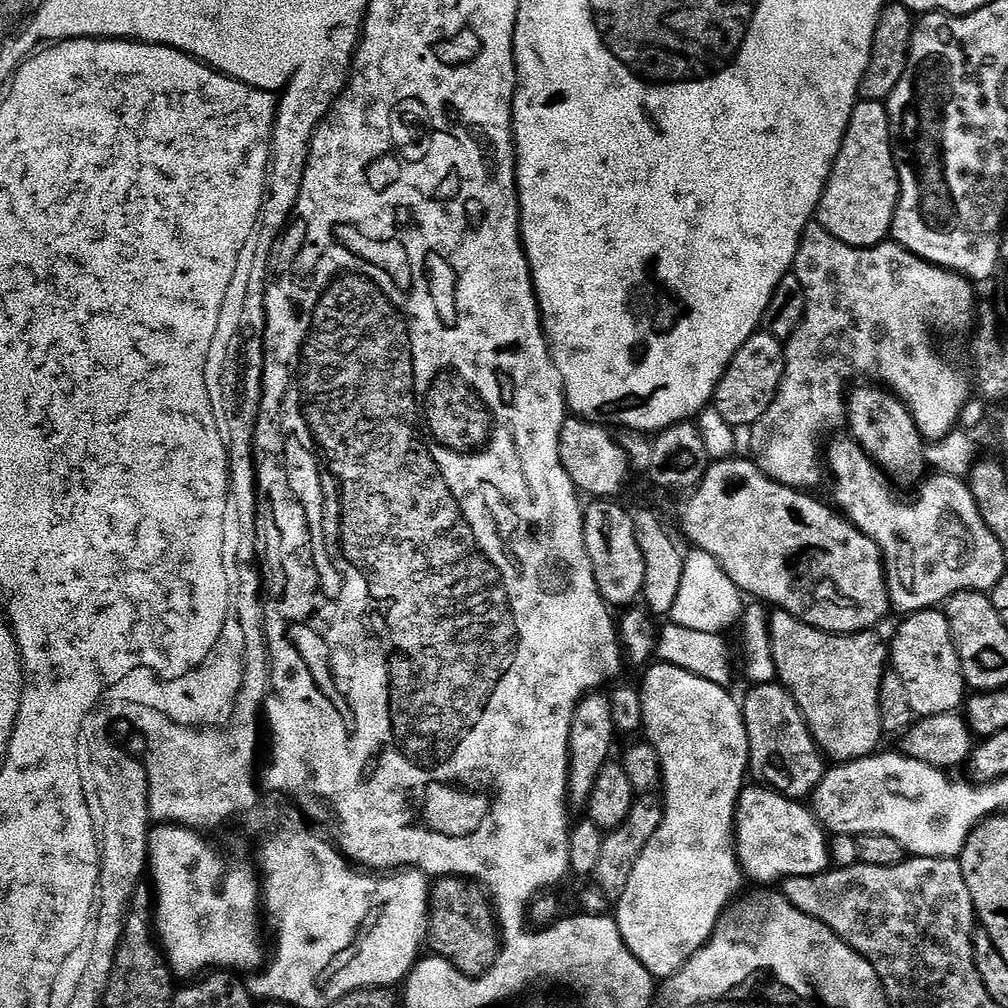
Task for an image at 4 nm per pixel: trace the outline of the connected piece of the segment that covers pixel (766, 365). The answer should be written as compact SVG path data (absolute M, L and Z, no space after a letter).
M757 330L734 354L734 358L728 364L728 369L722 374L722 378L716 387L714 407L718 414L734 430L747 429L774 402L776 391L780 389L782 374L784 373L784 344L778 337L769 332Z

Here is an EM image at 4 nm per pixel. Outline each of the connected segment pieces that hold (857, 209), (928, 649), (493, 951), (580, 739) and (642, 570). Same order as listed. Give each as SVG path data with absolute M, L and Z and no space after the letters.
M861 99L852 110L844 141L832 164L832 172L828 175L828 184L824 188L820 204L816 207L815 219L834 238L855 248L869 248L875 244L883 244L889 239L892 218L896 213L896 202L899 197L900 183L896 173L896 163L892 157L887 107L878 100Z
M928 608L924 612L905 615L892 644L890 640L890 668L902 678L910 710L917 717L937 716L956 712L965 703L966 685L960 673L960 659L952 642L948 618L943 611Z
M442 876L431 885L427 943L430 948L432 944L435 955L447 959L469 978L481 976L494 966L501 949L500 930L491 899L477 881L463 876Z
M597 690L584 697L577 704L572 715L570 738L568 739L568 798L573 809L587 809L588 799L594 790L594 782L604 764L609 763L612 752L612 739L618 733L612 717L612 701L603 691Z
M596 498L591 503L584 514L584 541L586 554L590 554L590 566L594 566L594 582L598 582L605 604L624 610L641 599L646 574L646 564L642 562L638 540L634 538L632 514L612 498Z

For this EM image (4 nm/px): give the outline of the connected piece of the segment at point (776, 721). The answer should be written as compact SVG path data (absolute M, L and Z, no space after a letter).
M779 683L758 684L748 688L748 697L743 697L742 711L746 722L746 734L748 735L748 762L751 775L757 776L759 783L765 788L773 788L792 800L803 801L811 797L826 771L826 760L816 741L812 739L808 723L804 715L800 713L800 707L794 702L794 698Z

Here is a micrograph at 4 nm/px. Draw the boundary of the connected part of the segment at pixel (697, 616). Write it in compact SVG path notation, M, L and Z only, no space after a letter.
M693 547L691 551L684 558L682 586L678 589L678 598L670 613L671 623L707 634L724 634L732 623L735 625L741 619L741 613L746 607L745 601L740 601L742 593L726 570L718 566L714 557L698 547Z

